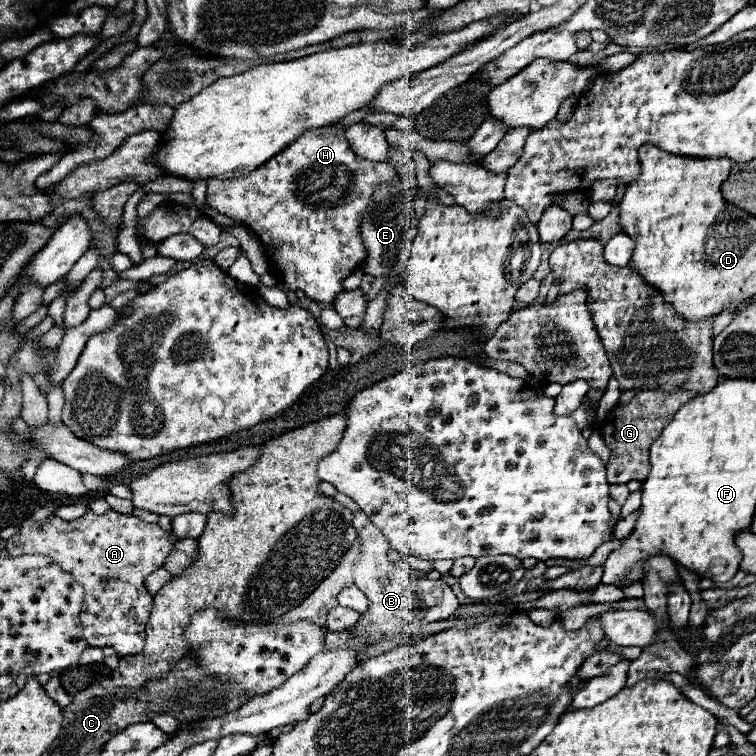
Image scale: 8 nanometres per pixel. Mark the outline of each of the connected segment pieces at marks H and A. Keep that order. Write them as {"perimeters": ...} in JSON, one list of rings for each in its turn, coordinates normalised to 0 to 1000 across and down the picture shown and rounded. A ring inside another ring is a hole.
{"perimeters":[[[[448,164],[409,169],[388,190],[377,193],[358,212],[329,230],[313,235],[276,235],[274,267],[287,280],[306,286],[329,299],[353,328],[358,357],[369,368],[369,378],[382,386],[401,386],[419,402],[440,402],[443,392],[454,386],[454,370],[470,360],[485,341],[478,315],[478,291],[491,270],[491,259],[504,243],[522,241],[525,225],[515,214],[491,214],[470,206],[459,190],[456,172]]],[[[120,675],[112,677],[107,685],[86,690],[78,683],[60,688],[60,690],[44,690],[33,688],[28,693],[25,706],[15,709],[9,714],[9,733],[15,738],[20,735],[36,735],[36,733],[54,733],[54,735],[67,735],[86,757],[91,757],[110,778],[112,778],[112,791],[110,791],[110,807],[104,812],[107,828],[110,828],[110,841],[115,852],[120,854],[149,854],[157,868],[176,868],[189,860],[192,852],[192,825],[197,820],[202,788],[192,780],[192,765],[205,757],[208,751],[216,749],[216,741],[226,730],[229,717],[224,706],[210,698],[210,693],[194,693],[181,688],[179,683],[165,683],[157,677],[144,675],[136,683],[123,680]]]]}

